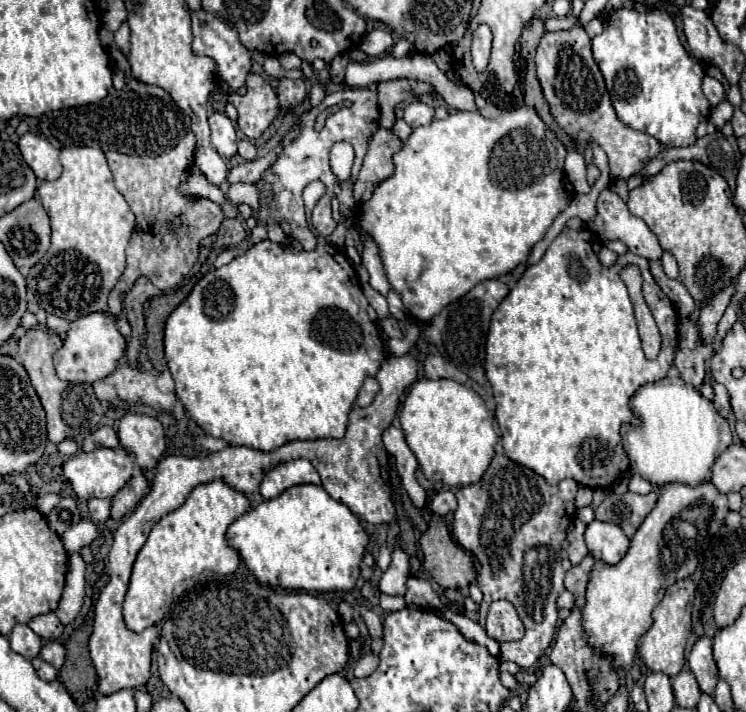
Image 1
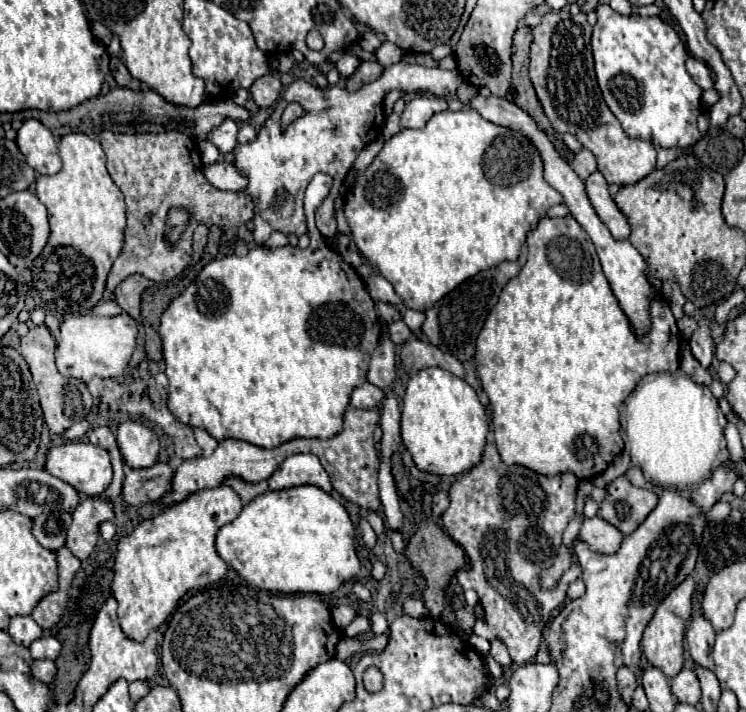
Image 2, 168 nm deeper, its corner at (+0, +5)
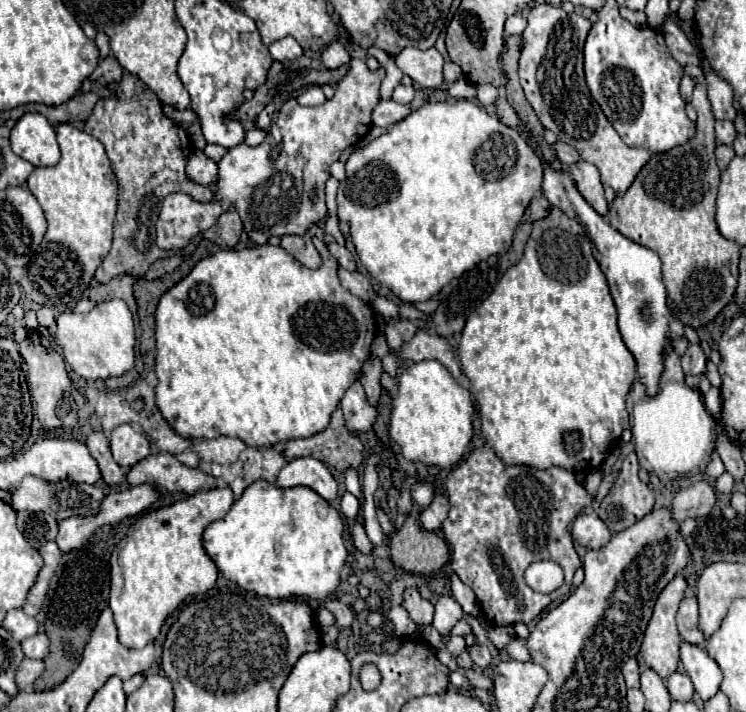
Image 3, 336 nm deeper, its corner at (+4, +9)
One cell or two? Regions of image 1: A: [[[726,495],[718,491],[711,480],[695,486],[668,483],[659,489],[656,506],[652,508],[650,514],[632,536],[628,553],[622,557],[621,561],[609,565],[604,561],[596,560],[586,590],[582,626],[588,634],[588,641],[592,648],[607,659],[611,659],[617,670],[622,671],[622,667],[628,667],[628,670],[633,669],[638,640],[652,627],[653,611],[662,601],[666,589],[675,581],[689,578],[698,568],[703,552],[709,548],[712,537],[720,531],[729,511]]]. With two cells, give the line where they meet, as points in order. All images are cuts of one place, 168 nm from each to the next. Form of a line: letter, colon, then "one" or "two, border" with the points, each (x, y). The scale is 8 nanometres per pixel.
A: one

